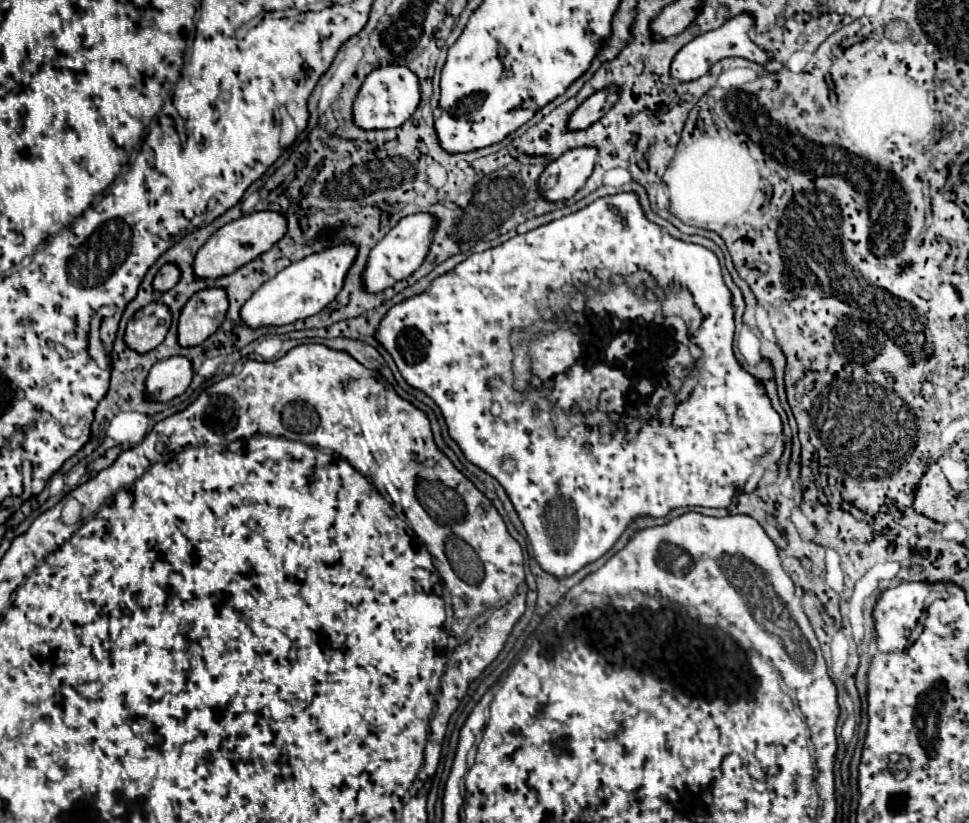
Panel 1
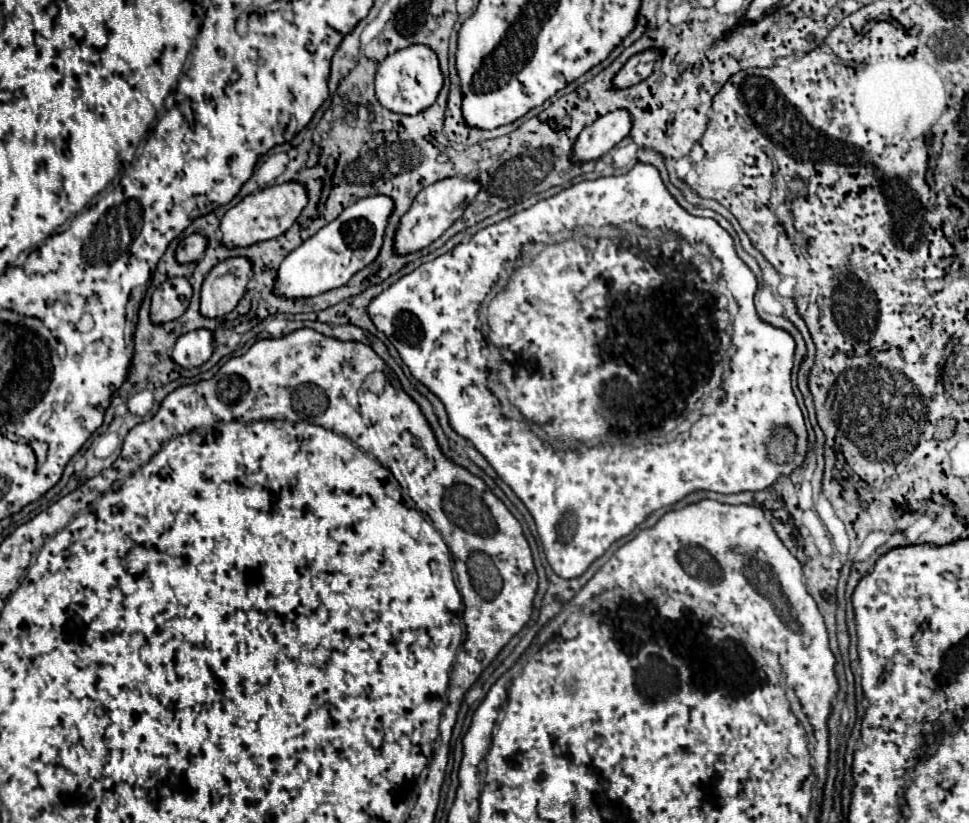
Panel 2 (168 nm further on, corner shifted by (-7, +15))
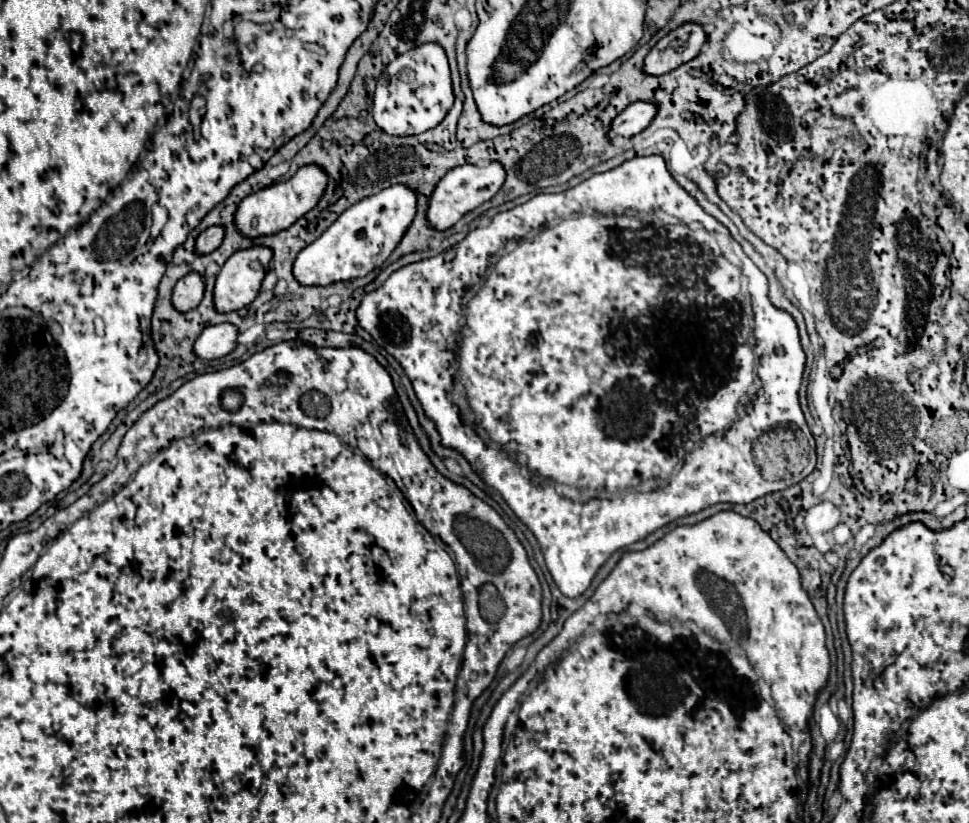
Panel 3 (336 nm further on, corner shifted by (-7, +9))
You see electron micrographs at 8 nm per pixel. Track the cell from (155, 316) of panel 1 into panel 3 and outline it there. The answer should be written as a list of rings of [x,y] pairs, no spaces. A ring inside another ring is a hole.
[[[189,272],[177,282],[173,290],[173,306],[177,306],[177,310],[181,312],[189,312],[195,306],[199,306],[203,292],[205,292],[203,278],[197,272]]]

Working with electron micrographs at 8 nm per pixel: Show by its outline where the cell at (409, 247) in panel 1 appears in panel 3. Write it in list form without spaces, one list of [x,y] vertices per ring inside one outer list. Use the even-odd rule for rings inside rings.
[[[489,162],[485,166],[463,164],[449,170],[449,174],[445,174],[445,178],[437,184],[437,190],[433,192],[433,198],[429,202],[429,210],[427,210],[429,226],[433,226],[435,230],[451,228],[465,212],[471,212],[483,202],[491,200],[501,190],[503,182],[505,182],[505,168],[501,162]]]

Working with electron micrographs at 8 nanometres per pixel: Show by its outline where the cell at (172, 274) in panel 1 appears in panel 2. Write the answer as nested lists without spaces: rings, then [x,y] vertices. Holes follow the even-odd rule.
[[[191,234],[187,238],[183,238],[175,250],[175,260],[179,264],[189,264],[189,262],[197,262],[205,252],[205,236],[201,234]]]

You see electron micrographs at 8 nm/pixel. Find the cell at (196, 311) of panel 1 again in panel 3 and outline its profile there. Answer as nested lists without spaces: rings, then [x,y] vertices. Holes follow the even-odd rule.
[[[251,246],[245,250],[237,250],[219,270],[215,282],[215,308],[219,312],[233,312],[249,306],[261,292],[261,282],[267,274],[271,258],[273,258],[273,250],[267,246]]]

